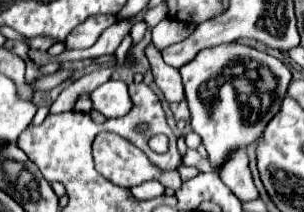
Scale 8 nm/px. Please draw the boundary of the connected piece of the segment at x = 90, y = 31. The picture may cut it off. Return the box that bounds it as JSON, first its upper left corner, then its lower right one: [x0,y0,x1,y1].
[65,16,115,50]

